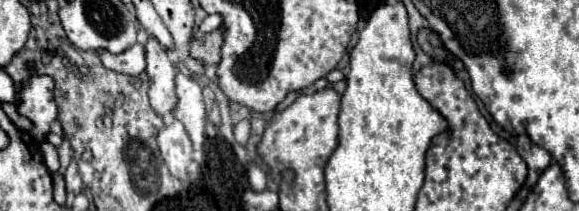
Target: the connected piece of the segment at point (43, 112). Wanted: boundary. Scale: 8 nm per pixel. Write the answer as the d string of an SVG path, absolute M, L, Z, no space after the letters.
M29 76L19 88L17 112L31 120L33 128L29 130L29 134L37 142L41 142L49 134L51 124L57 120L53 88L55 80L51 76Z

